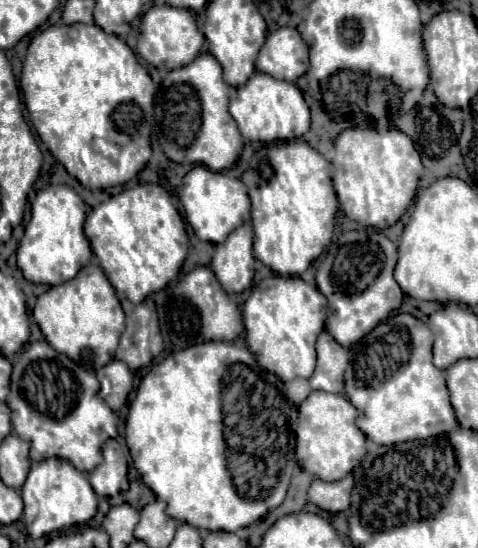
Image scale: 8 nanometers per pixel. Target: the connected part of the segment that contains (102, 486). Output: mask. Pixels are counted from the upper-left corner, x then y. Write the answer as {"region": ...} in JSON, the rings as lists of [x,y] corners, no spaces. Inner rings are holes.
{"region":[[[113,447],[107,450],[104,448],[103,453],[104,462],[90,472],[88,480],[98,496],[112,498],[128,490],[129,465],[126,458],[117,454]]]}

